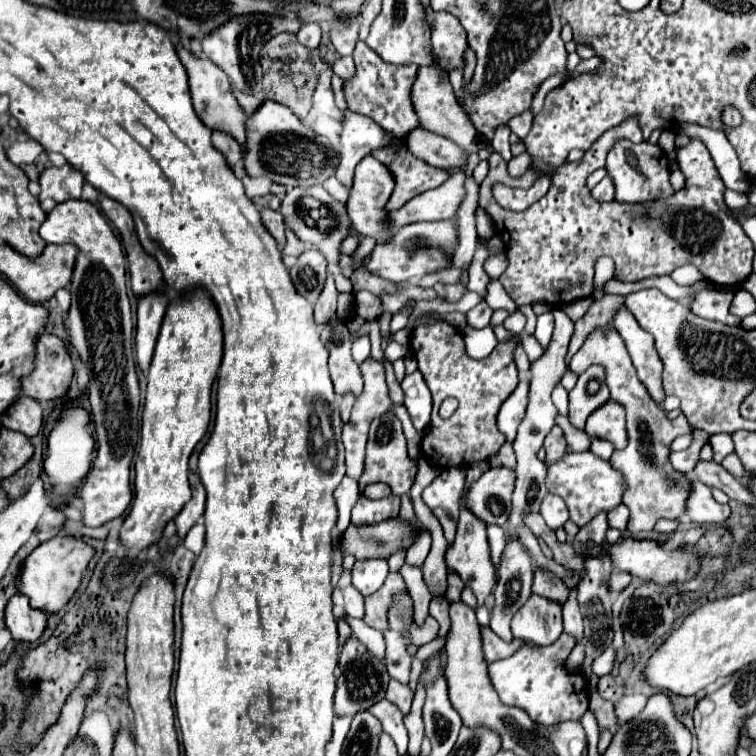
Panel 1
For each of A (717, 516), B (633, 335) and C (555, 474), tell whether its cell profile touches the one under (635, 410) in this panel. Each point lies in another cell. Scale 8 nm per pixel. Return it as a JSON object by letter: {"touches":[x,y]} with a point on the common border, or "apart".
{"A":{"touches":[685,499]},"B":{"touches":[634,367]},"C":{"touches":[622,477]}}

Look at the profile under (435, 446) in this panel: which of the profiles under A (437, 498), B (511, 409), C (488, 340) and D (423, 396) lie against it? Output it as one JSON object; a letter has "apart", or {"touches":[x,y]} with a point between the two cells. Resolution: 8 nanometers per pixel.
{"A":{"touches":[453,466]},"B":{"touches":[501,405]},"C":{"touches":[472,357]},"D":{"touches":[431,398]}}

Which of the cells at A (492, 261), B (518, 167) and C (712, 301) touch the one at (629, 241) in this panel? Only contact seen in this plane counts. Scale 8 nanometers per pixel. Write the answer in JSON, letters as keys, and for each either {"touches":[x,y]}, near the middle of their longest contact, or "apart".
{"A":{"touches":[506,266]},"B":{"touches":[507,169]},"C":{"touches":[722,288]}}

